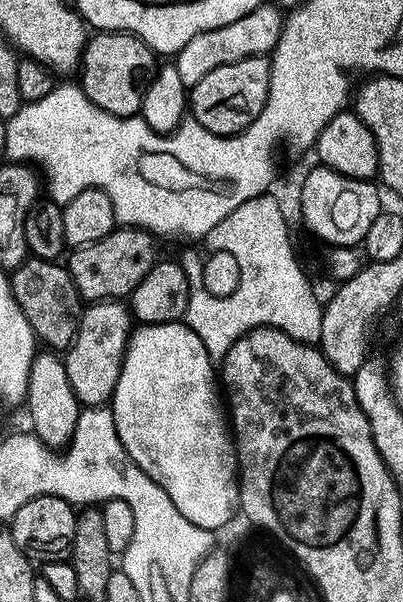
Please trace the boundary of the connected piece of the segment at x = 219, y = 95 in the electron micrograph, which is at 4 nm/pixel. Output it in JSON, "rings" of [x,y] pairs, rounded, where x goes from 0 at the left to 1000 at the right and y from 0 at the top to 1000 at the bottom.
{"rings":[[[630,93],[598,103],[568,103],[568,110],[538,110],[538,116],[519,116],[499,136],[471,146],[471,198],[533,226],[588,226],[648,189],[667,163],[670,135],[672,103],[663,93]]]}

